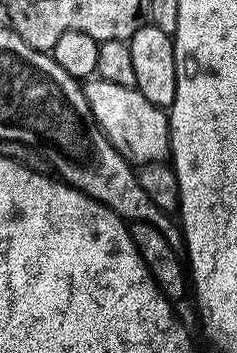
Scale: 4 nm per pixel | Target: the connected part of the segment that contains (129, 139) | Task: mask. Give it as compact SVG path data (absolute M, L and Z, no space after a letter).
M94 77L85 84L84 90L94 120L102 126L102 131L116 150L131 164L161 164L170 155L170 121L167 112L152 105L152 101L140 94L137 87L112 85L112 81Z

